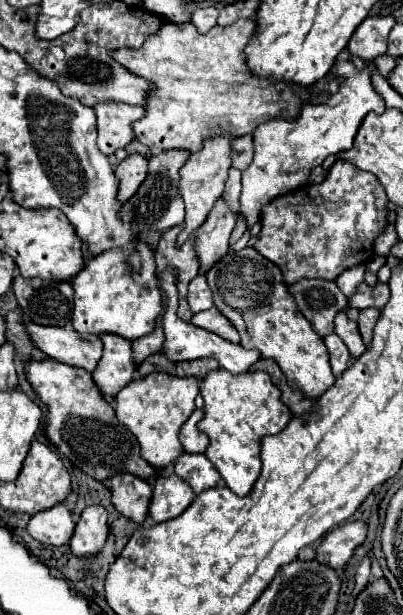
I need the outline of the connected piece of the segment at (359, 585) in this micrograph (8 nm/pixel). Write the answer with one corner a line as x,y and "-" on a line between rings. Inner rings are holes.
366,556
364,560
362,560
362,564
358,566
358,570
356,570
356,584
354,584
354,590
352,590
352,594
350,594
350,598
356,598
362,590
364,590
364,586
370,582
370,558

